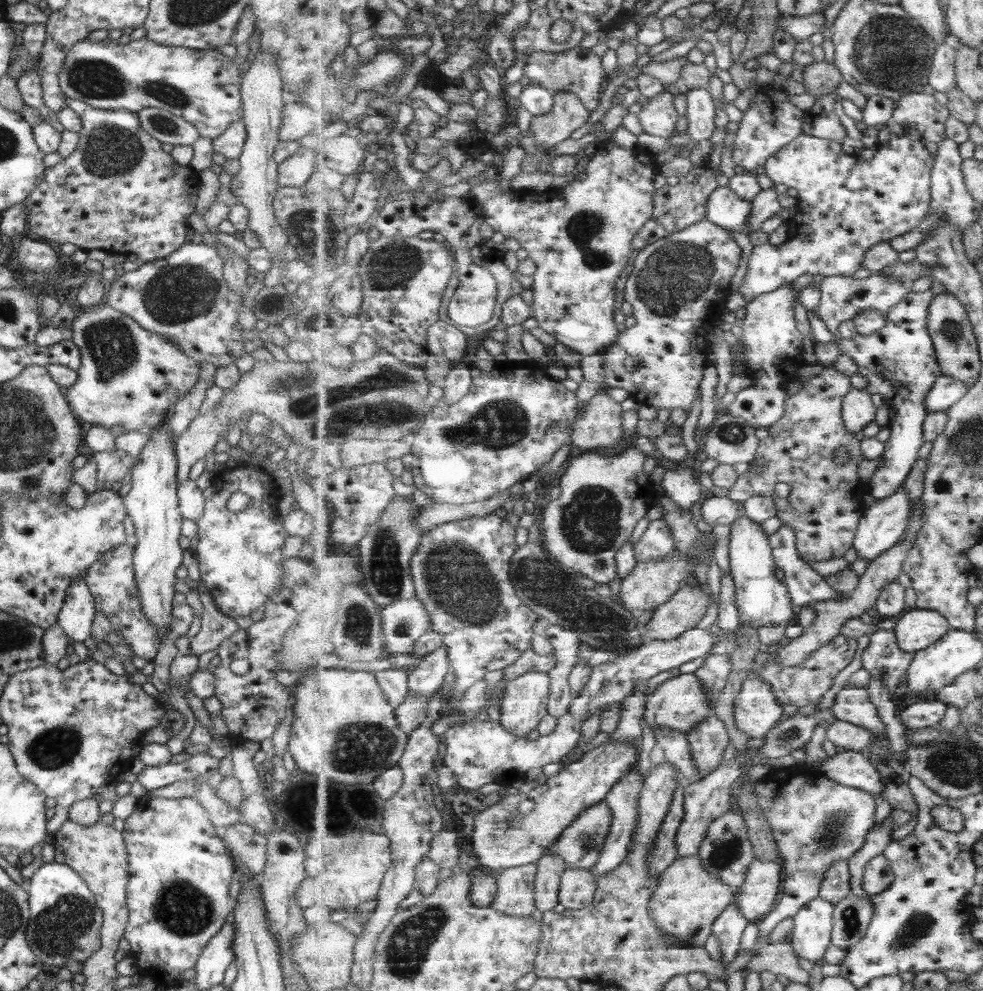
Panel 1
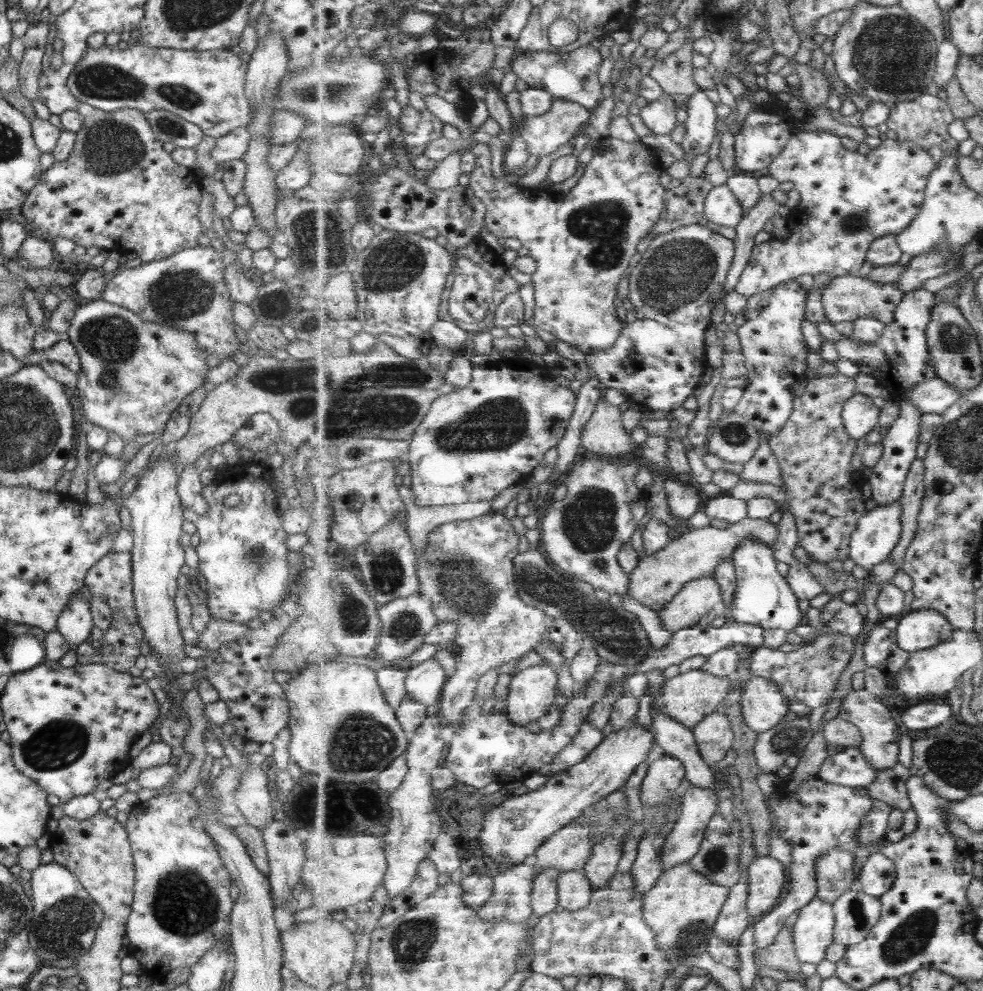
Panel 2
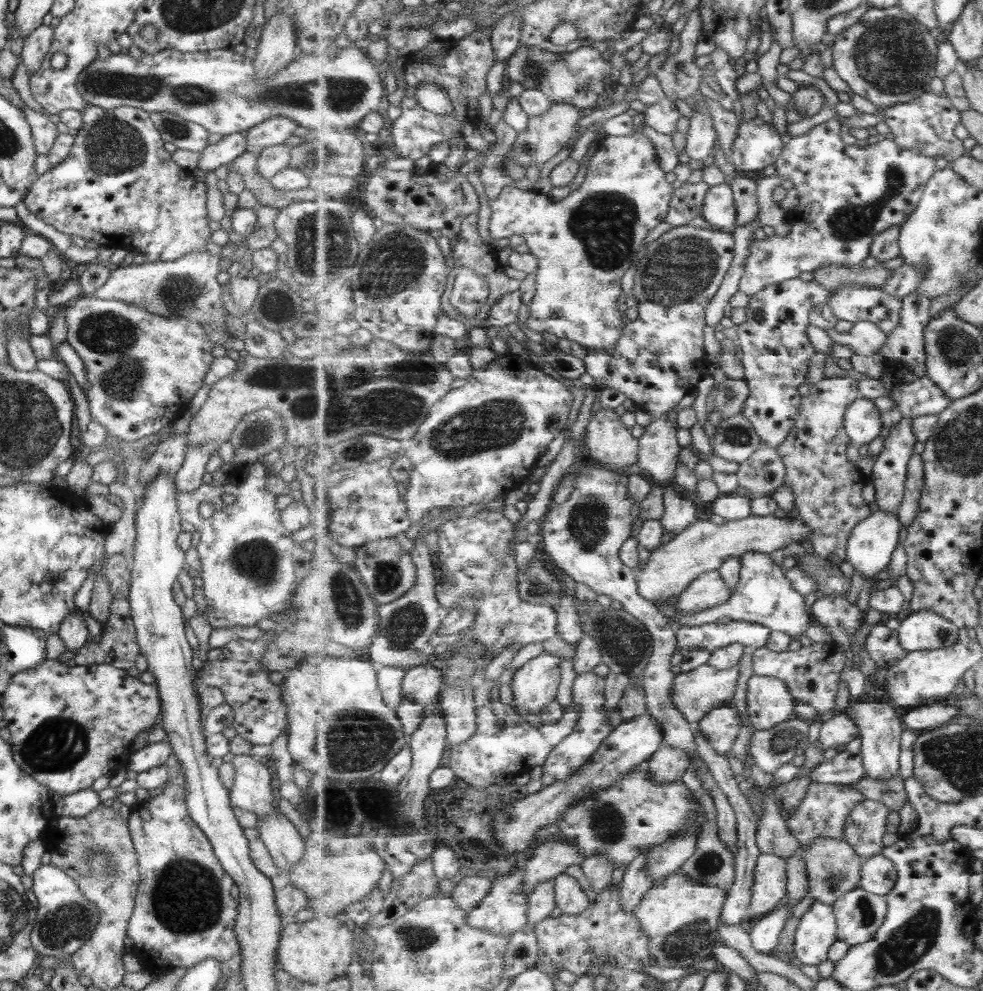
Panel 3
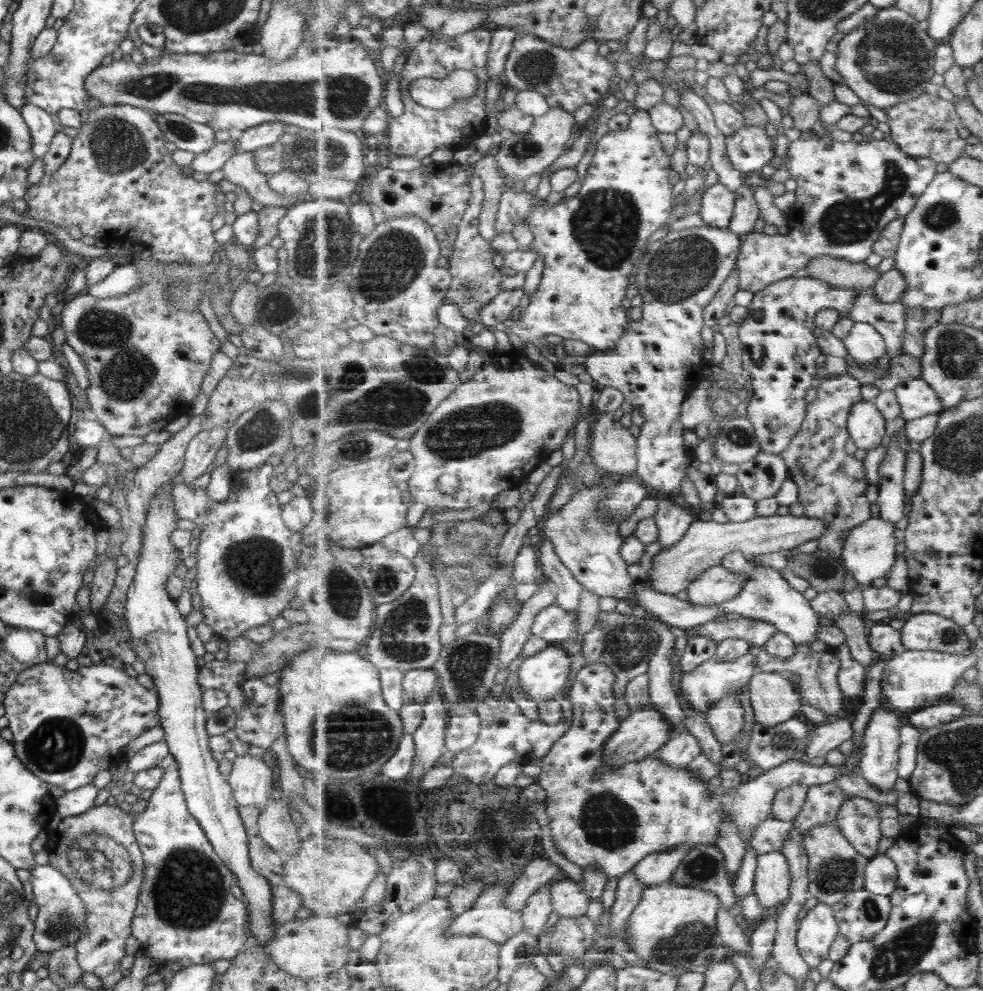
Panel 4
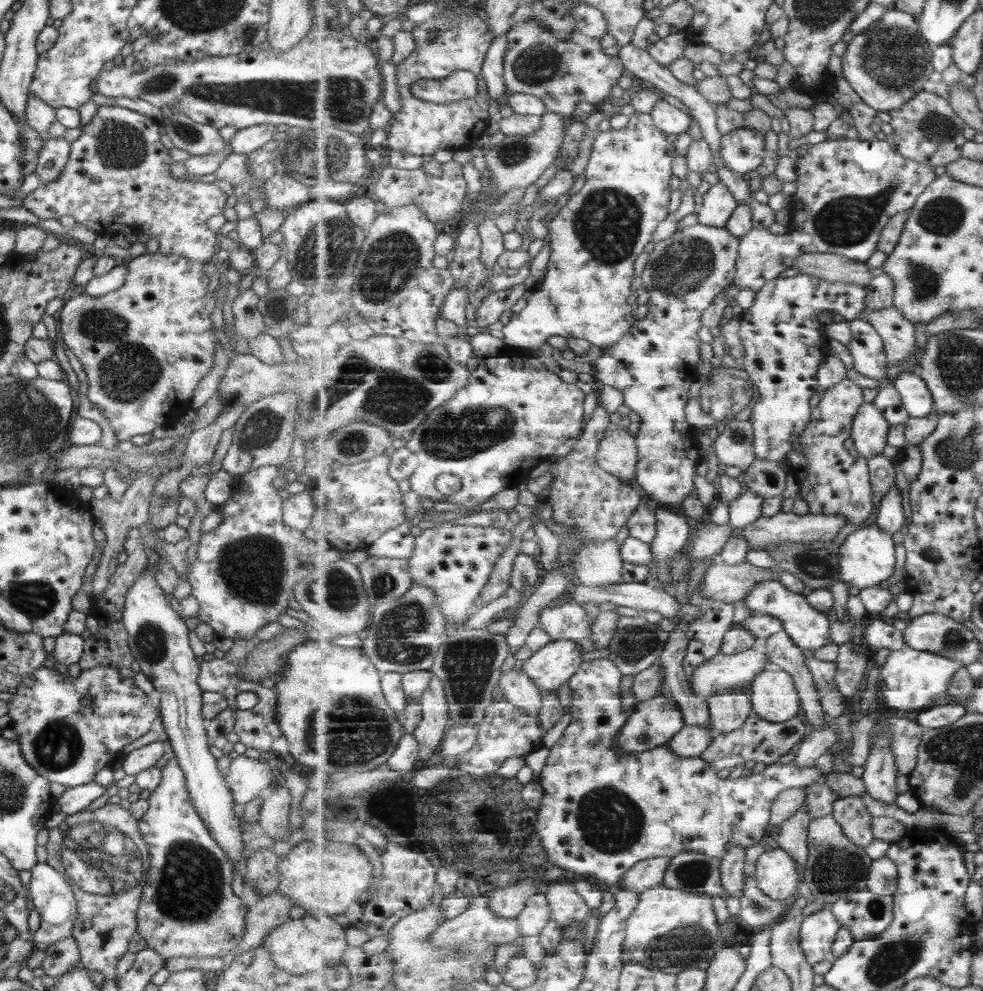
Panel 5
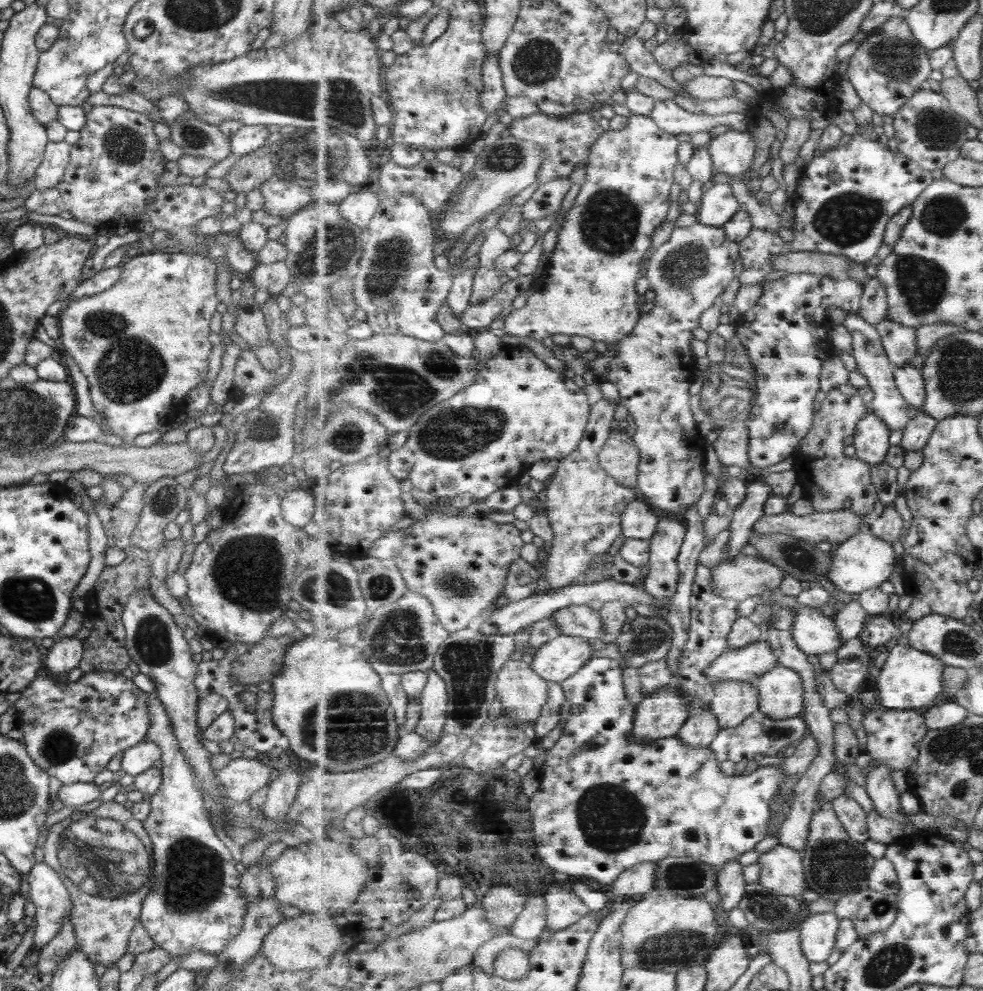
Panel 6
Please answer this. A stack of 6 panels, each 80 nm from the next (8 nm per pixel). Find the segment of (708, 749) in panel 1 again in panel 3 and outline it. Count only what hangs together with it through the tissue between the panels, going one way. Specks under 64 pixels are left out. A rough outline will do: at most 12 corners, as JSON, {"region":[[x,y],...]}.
{"region":[[728,702],[697,725],[719,754],[731,750],[741,732],[740,712]]}

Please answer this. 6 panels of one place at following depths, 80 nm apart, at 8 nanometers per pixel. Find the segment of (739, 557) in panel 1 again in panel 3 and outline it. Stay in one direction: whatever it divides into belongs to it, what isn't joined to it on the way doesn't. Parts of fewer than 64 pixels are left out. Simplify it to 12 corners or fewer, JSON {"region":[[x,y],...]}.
{"region":[[770,554],[739,557],[727,602],[682,612],[656,600],[676,628],[728,620],[805,635],[813,616]]}

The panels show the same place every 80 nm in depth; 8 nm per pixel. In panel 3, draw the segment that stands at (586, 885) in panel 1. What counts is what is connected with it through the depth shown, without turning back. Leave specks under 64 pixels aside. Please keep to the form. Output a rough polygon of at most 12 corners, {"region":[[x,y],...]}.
{"region":[[569,874],[555,879],[555,900],[563,914],[581,914],[589,896]]}

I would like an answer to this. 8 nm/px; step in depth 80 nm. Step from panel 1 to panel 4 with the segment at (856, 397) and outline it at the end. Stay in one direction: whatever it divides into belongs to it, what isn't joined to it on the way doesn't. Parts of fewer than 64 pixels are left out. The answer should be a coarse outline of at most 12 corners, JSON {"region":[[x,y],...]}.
{"region":[[859,402],[850,438],[866,452],[881,446],[885,417],[873,402]]}

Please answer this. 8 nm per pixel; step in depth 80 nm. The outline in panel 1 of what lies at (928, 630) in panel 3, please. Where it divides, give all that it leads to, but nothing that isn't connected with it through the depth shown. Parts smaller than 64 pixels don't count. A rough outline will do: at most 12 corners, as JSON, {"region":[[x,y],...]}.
{"region":[[913,608],[896,622],[899,648],[916,653],[952,629],[939,611]]}

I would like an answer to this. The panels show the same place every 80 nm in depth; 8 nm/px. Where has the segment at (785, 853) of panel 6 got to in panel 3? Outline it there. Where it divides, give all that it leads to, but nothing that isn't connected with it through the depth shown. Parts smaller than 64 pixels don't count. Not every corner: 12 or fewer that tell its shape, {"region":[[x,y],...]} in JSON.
{"region":[[759,855],[749,909],[752,921],[788,897],[787,863]]}

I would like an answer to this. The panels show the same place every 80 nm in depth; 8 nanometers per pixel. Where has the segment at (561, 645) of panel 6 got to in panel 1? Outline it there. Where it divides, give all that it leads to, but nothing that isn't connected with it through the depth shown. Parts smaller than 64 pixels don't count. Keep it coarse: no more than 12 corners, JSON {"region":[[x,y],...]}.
{"region":[[551,674],[509,682],[500,723],[527,736],[548,715]]}

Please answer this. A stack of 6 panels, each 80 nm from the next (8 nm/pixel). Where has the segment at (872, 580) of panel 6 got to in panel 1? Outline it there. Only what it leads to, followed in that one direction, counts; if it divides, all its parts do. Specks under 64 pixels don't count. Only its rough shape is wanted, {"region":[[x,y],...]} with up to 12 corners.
{"region":[[905,484],[864,511],[853,548],[874,561],[912,516]]}

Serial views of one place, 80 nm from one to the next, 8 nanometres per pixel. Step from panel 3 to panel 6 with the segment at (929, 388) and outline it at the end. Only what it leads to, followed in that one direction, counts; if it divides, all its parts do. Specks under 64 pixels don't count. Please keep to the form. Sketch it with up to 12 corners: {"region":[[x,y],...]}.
{"region":[[895,366],[898,390],[923,411],[927,392],[922,371]]}

